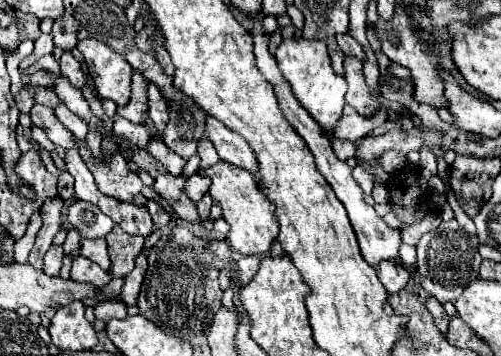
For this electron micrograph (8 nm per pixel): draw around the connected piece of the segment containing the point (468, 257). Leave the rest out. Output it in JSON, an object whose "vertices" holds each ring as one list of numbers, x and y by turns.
{"vertices":[[457,219,443,223,443,229,435,229,425,233,417,243,417,271,421,277,423,289,433,295,439,303,455,303,463,289,479,277,479,265,483,257,479,255,479,239,477,235,469,235,461,231]]}

